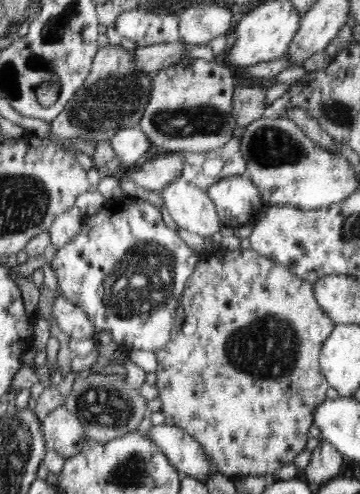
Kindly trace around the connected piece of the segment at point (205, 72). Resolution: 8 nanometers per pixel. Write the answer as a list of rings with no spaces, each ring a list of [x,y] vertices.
[[[185,57],[177,64],[165,67],[153,75],[149,93],[149,103],[139,123],[140,128],[147,134],[152,146],[157,146],[165,153],[170,152],[208,152],[225,145],[233,138],[237,122],[233,116],[233,97],[236,86],[235,77],[227,64],[221,60],[209,62],[200,58]]]

